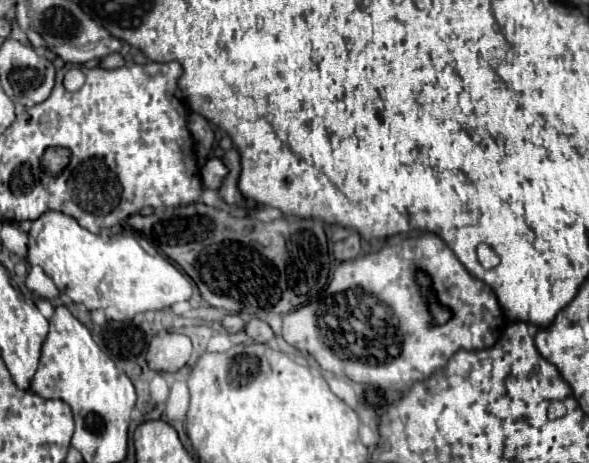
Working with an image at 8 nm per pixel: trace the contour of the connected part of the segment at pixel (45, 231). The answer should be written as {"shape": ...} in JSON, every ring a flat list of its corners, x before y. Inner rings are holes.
{"shape":[[60,212,42,214,32,222,28,236,28,264,40,266,58,290,76,304,84,304,88,310,104,310,108,320,130,322,138,312,164,310,192,296,190,278,160,252,146,252,134,236,102,238]]}

